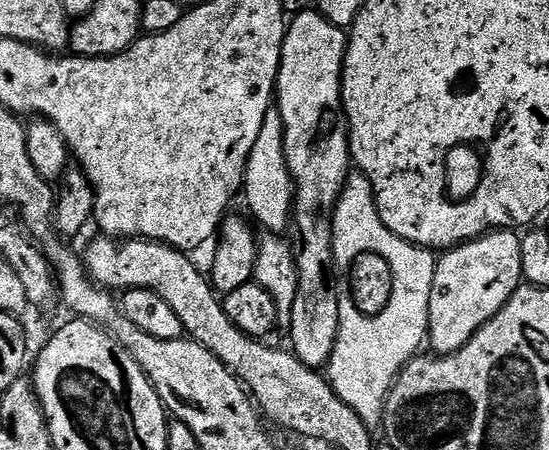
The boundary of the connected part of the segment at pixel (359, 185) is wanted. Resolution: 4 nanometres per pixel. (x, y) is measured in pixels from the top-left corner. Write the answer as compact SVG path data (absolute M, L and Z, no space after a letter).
M361 175L347 177L334 209L334 255L341 259L341 268L343 265L350 272L350 297L354 303L343 304L340 311L340 331L328 366L328 380L338 397L362 416L362 422L374 427L377 421L383 420L386 399L398 374L408 362L419 356L421 349L418 348L427 344L430 332L430 284L434 278L436 257L431 250L405 241L388 229L380 217L372 183Z

